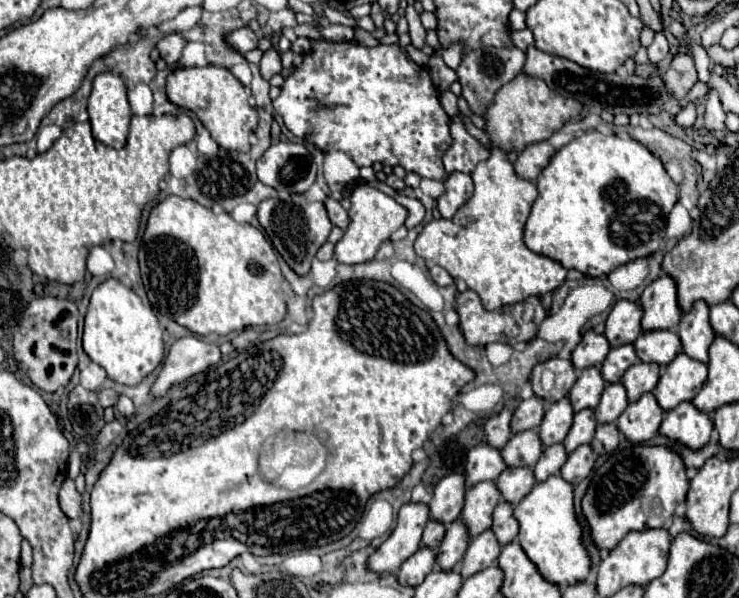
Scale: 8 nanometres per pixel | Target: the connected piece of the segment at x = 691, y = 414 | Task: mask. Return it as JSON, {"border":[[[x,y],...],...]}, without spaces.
{"border":[[[682,402],[664,414],[660,432],[672,440],[698,450],[708,444],[714,430],[710,414],[698,410],[692,402]]]}

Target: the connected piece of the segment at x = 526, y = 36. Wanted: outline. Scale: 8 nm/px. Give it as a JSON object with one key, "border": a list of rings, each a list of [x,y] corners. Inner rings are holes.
{"border":[[[524,28],[524,30],[518,30],[512,34],[512,40],[514,40],[514,46],[520,48],[520,50],[526,50],[528,46],[534,44],[534,34],[530,32],[530,28]]]}

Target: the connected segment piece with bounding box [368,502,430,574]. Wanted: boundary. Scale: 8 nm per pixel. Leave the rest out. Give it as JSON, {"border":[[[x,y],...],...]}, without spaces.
{"border":[[[408,502],[398,512],[392,536],[368,558],[372,572],[396,574],[406,558],[410,558],[422,542],[422,528],[430,520],[430,508],[422,502]]]}

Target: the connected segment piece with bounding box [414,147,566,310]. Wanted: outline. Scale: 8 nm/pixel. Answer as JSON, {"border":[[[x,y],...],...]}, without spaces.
{"border":[[[492,147],[490,152],[490,158],[478,164],[476,170],[472,172],[472,180],[474,180],[472,198],[454,214],[454,218],[450,220],[440,218],[440,220],[432,220],[430,224],[426,224],[422,234],[416,238],[414,248],[420,258],[442,266],[454,280],[458,278],[464,280],[468,288],[480,296],[482,306],[486,310],[498,310],[502,306],[522,302],[530,296],[544,296],[544,294],[554,292],[556,288],[564,284],[566,268],[546,256],[534,254],[532,250],[524,246],[522,230],[524,230],[524,222],[528,220],[530,208],[538,196],[536,184],[528,180],[520,180],[512,164],[508,162],[506,154],[500,148]]]}

